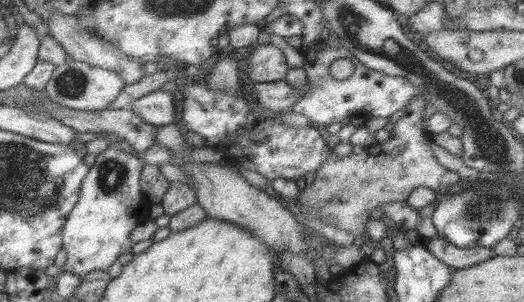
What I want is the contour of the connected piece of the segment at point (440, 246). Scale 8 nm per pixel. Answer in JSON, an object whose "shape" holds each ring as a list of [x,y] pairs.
{"shape":[[[438,234],[429,239],[424,238],[420,244],[433,254],[434,258],[454,269],[466,268],[494,256],[492,247],[480,245],[457,247]]]}

